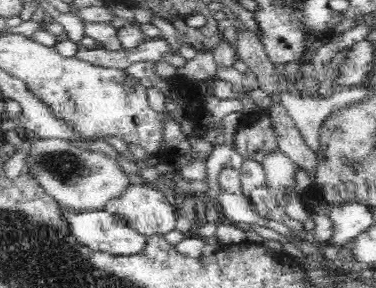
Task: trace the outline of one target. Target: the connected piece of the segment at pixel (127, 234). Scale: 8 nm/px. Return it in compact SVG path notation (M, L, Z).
M62 209L62 216L70 222L72 234L78 242L92 251L105 251L112 255L138 255L146 249L149 235L144 235L136 228L130 227L128 220L109 211L90 211L90 213L69 213Z

